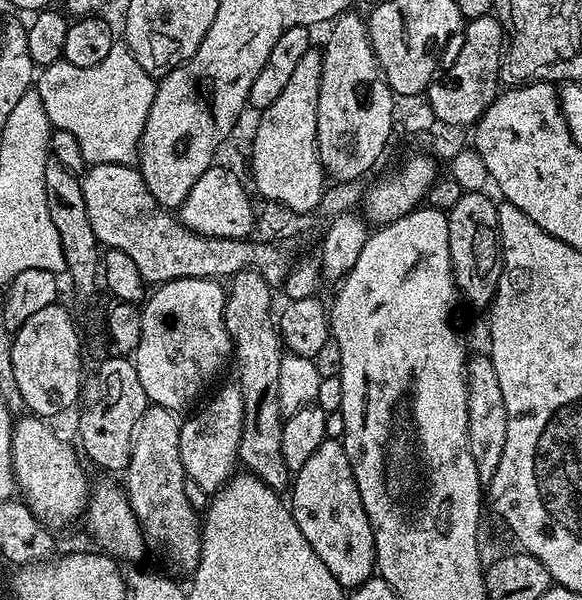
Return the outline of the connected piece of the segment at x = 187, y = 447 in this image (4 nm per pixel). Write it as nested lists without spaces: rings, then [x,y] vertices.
[[[230,385],[222,391],[215,391],[212,392],[213,400],[202,411],[194,410],[194,415],[182,422],[179,433],[179,453],[183,457],[188,482],[208,493],[220,491],[238,470],[237,446],[241,428],[245,426],[245,399],[240,387]]]

